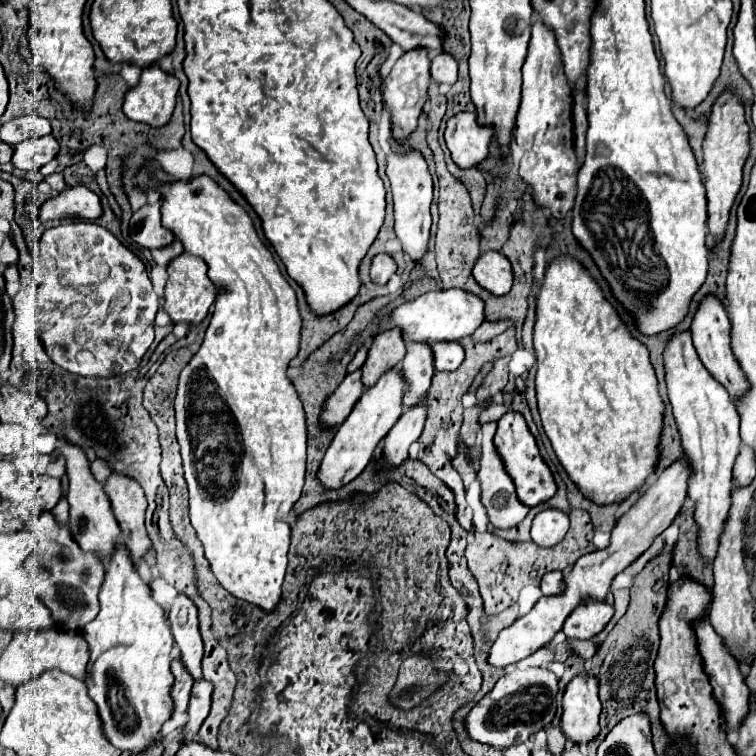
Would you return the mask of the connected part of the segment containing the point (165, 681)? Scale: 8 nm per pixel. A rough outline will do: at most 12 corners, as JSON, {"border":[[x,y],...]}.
{"border":[[122,545],[82,633],[84,683],[122,753],[172,715],[166,613]]}

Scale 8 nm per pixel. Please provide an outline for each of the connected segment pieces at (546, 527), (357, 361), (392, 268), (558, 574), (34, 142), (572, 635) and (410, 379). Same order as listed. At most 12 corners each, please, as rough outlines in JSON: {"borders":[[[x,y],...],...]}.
{"borders":[[[542,509],[532,523],[532,541],[554,547],[568,531],[568,515]],[[358,347],[354,359],[346,367],[346,373],[354,373],[364,365],[368,349]],[[388,253],[372,259],[370,275],[378,285],[386,285],[396,273],[396,263]],[[564,573],[544,575],[540,589],[544,595],[564,591]],[[52,135],[14,147],[12,165],[36,171],[60,151]],[[584,597],[564,621],[568,639],[592,639],[614,607]],[[410,343],[398,369],[408,385],[402,405],[418,405],[434,373],[430,347]]]}

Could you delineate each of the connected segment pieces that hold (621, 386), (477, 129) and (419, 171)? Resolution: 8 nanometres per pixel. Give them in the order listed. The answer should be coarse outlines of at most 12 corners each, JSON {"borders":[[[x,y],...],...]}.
{"borders":[[[546,269],[538,411],[592,503],[660,461],[648,349],[588,271]],[[464,111],[448,119],[452,161],[470,169],[488,157],[492,127]],[[392,153],[386,175],[396,235],[428,253],[432,177],[420,153]]]}

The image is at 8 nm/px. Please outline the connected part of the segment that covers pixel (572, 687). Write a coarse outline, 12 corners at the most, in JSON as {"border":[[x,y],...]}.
{"border":[[574,677],[560,729],[576,745],[600,733],[598,679]]}

